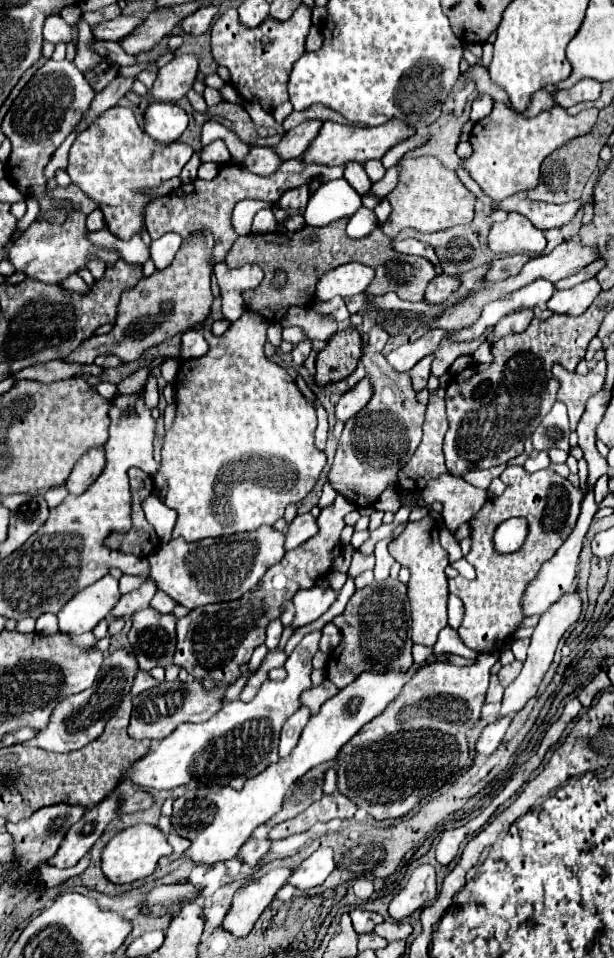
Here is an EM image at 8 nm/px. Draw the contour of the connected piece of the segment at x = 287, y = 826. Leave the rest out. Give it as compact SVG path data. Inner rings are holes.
M340 793L324 795L320 801L312 803L304 813L296 815L290 821L284 821L284 823L278 823L276 827L272 827L272 831L268 833L268 839L276 841L276 839L284 839L284 837L290 837L296 833L304 833L318 821L326 823L326 821L336 819L336 817L350 819L350 817L354 817L354 813L356 813L356 805L346 795L340 795Z

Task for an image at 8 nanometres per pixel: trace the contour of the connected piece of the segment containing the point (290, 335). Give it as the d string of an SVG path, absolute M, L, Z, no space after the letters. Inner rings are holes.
M288 327L288 329L282 331L282 339L284 339L284 341L290 341L292 345L298 345L298 341L306 339L306 335L302 333L300 327Z

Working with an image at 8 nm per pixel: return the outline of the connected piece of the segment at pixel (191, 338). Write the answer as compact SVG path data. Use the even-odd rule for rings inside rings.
M198 329L186 331L182 335L182 347L180 347L180 357L182 359L192 359L192 357L200 357L208 351L208 343L202 337L202 333Z

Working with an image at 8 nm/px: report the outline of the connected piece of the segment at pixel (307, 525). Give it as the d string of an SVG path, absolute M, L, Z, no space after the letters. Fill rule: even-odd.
M306 513L306 515L296 515L296 519L292 521L292 525L288 527L286 531L286 551L290 549L296 549L298 545L302 545L304 541L308 541L310 537L314 537L318 533L318 527L316 527L316 519Z

